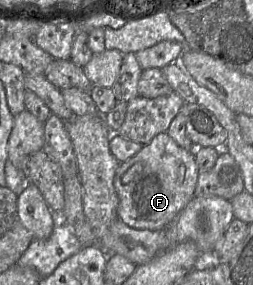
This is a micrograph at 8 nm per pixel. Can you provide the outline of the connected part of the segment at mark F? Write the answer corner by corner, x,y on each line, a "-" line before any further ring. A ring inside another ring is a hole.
167,132
158,134
135,156
117,167
114,186
119,199
118,218
135,229
156,231
165,228
195,196
198,176
194,151
180,147
-
137,162
144,165
143,174
123,184
122,176

